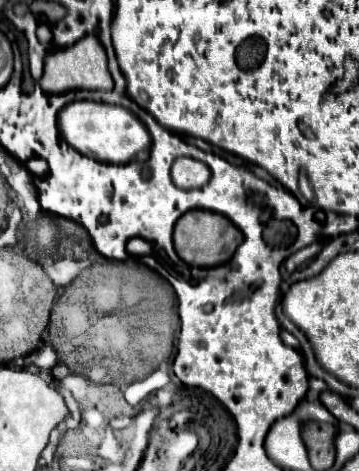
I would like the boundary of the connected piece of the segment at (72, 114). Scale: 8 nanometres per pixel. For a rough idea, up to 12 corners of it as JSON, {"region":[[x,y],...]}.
{"region":[[70,102],[62,138],[98,162],[126,164],[150,146],[124,106]]}

